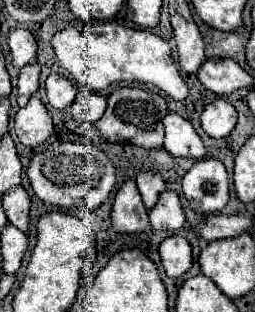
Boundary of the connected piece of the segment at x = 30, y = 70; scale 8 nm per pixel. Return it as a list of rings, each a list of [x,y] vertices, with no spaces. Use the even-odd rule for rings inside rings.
[[[33,63],[33,65],[25,65],[21,71],[19,71],[19,105],[25,105],[27,99],[39,89],[39,63]]]

